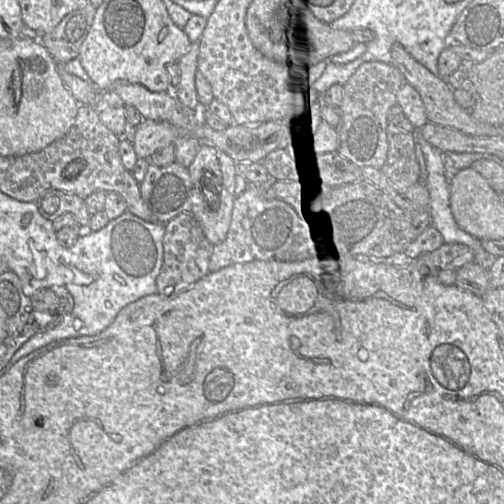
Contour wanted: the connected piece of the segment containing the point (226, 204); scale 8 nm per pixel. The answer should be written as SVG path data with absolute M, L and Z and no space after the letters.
M192 187L190 213L201 226L204 235L212 245L223 242L226 238L232 217L235 195L222 187L216 195L219 199L210 202L202 192L208 190Z

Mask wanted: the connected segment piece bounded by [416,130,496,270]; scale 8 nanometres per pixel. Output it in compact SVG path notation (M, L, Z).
M417 130L416 141L421 146L424 156L426 158L427 165L427 182L426 187L429 192L429 212L431 215L432 224L443 236L444 243L446 244L463 244L468 246L474 253L474 263L489 270L492 262L496 258L489 254L482 246L481 241L471 234L465 232L456 223L453 216L450 204L450 188L449 183L445 176L445 164L444 164L444 153L439 149L429 144Z

